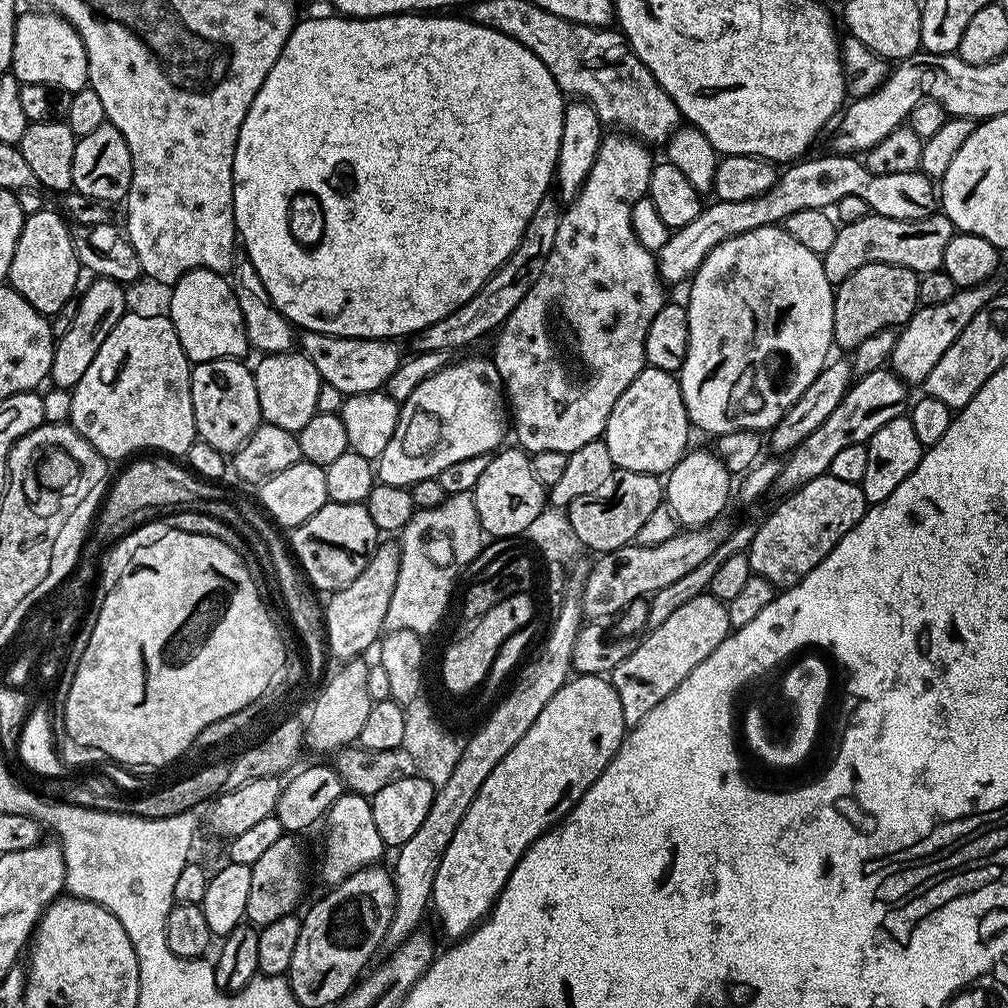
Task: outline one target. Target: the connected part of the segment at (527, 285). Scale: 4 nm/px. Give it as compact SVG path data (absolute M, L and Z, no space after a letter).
M552 194L544 196L542 202L534 210L530 222L527 223L526 230L523 231L523 240L515 248L514 254L485 282L478 294L459 307L454 314L447 315L446 318L432 323L430 327L415 333L412 338L413 351L415 353L451 353L474 343L478 338L484 337L491 331L493 333L499 329L541 274L542 268L546 264L546 258L550 256L550 251L554 248L561 215L562 206L559 199Z

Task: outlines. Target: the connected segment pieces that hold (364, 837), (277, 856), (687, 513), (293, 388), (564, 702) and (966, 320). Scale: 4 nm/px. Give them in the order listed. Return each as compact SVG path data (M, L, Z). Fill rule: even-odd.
M345 791L344 795L338 798L338 802L330 806L328 815L322 821L323 828L324 853L320 856L320 876L325 880L325 885L341 884L358 870L373 867L379 861L376 859L386 852L386 845L374 826L371 799L360 796L357 792Z
M283 834L272 846L267 847L250 870L250 899L246 901L247 923L261 929L283 916L297 911L304 896L304 848L297 837Z
M689 450L671 472L667 473L664 484L666 506L676 515L677 525L689 528L704 528L706 525L719 521L724 507L734 496L734 476L726 470L713 451L695 452Z
M293 350L290 352L269 352L259 357L260 361L254 364L256 385L258 386L258 406L263 423L282 426L282 430L290 430L297 433L314 418L318 406L318 390L322 383L318 370L314 370L314 362L305 356L303 351Z
M573 675L542 706L542 714L534 718L534 726L522 734L522 742L490 770L490 778L482 782L482 790L470 802L470 810L466 810L466 818L454 830L454 838L450 838L450 846L446 846L446 854L442 854L442 862L438 862L438 874L434 874L434 890L432 891L431 911L436 911L440 919L440 928L451 938L463 938L491 913L500 897L500 891L506 886L514 866L526 854L538 837L549 828L555 828L567 816L568 811L579 802L582 794L590 790L590 786L606 770L606 766L620 749L626 735L626 725L622 714L622 702L618 698L618 690L611 679L604 676Z
M986 283L980 284L976 288L961 288L953 296L946 298L946 302L942 302L938 306L917 308L915 314L899 329L890 359L891 371L895 372L905 385L923 385L930 370L934 370L934 366L938 366L938 358L942 358L942 354L946 354L946 350L950 350L950 346L956 341L958 334L962 334L962 330L966 330L966 326L970 326L970 318L974 318L974 314L978 314L978 310L982 310L982 306L986 306L992 301L994 295L992 287L991 283Z

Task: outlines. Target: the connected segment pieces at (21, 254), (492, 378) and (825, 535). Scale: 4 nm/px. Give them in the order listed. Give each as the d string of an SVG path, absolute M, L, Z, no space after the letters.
M44 206L38 213L25 215L7 278L10 287L47 318L62 310L62 306L77 295L76 283L82 273L82 265L72 245L73 229L69 221L59 211L51 212L49 208Z
M491 359L449 363L447 368L426 378L426 382L417 386L414 394L410 394L410 398L400 404L400 417L394 438L390 438L390 443L386 450L382 450L378 461L379 483L411 489L413 484L439 477L440 472L446 470L446 466L454 466L454 462L466 462L470 458L495 453L505 443L504 431L507 428L509 431L510 412L506 407L504 383L495 363Z
M827 474L806 482L795 492L785 495L783 499L784 501L764 521L759 522L753 542L746 551L753 573L766 577L780 590L793 588L795 584L804 580L806 574L810 574L810 570L814 570L828 557L832 547L864 517L870 507L859 484L842 482L842 478L834 478Z

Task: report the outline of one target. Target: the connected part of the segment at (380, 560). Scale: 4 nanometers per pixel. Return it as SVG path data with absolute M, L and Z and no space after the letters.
M383 541L377 545L362 574L346 587L329 595L325 603L325 643L329 653L347 662L357 659L371 645L379 641L384 630L386 610L389 609L390 598L397 584L400 569L400 546L397 541Z

